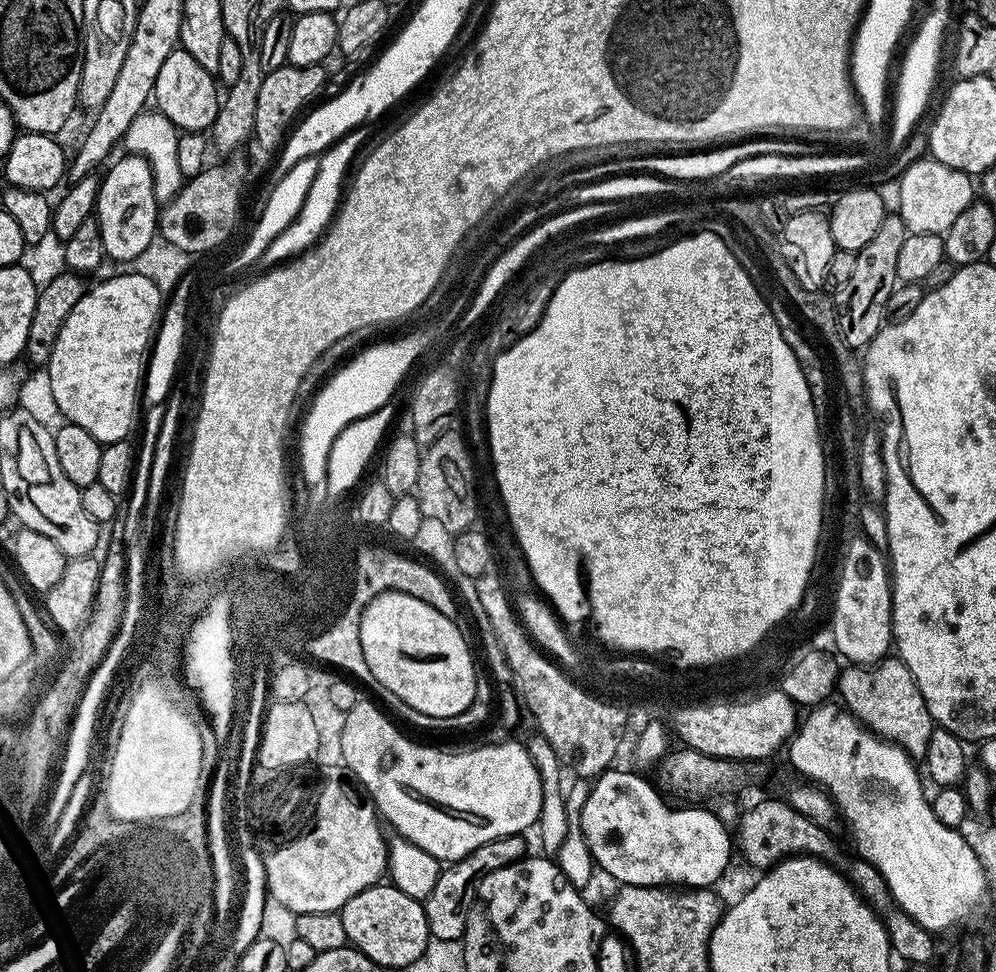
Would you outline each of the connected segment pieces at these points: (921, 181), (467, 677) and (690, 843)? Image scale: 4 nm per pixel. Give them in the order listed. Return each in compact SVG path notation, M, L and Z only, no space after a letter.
M931 158L912 163L898 180L900 190L897 211L909 233L947 232L954 219L974 202L976 188L971 180L969 173L954 170Z
M383 592L364 607L360 641L376 684L393 692L403 706L434 718L451 718L476 699L476 664L457 621L411 592Z
M609 770L600 773L595 777L590 794L586 798L586 806L582 806L582 834L586 834L586 846L590 846L590 854L593 861L597 865L600 864L613 876L614 879L620 880L621 885L633 884L634 886L642 886L643 888L659 888L664 885L668 886L687 886L689 889L694 888L712 888L715 880L723 874L728 868L728 863L732 860L732 852L734 856L734 840L728 837L728 828L715 816L712 812L707 812L704 808L671 808L666 801L663 800L661 789L655 783L652 784L644 776L639 776L636 772L616 772L617 770Z

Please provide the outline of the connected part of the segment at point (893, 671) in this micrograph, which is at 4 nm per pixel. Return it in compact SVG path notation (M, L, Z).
M898 658L877 660L871 667L844 667L838 672L838 696L848 711L876 736L898 745L913 758L923 758L934 721L930 710L926 710L926 698L922 698L918 682L914 682L914 674Z

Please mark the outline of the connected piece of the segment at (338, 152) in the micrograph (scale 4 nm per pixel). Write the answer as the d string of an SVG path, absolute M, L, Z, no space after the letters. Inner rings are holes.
M353 130L347 136L340 137L331 148L319 157L317 174L313 178L313 184L310 186L305 200L302 202L301 209L298 210L295 219L273 238L266 250L262 251L261 256L257 258L254 263L257 273L263 274L309 251L324 235L338 211L338 205L341 203L342 193L346 188L346 177L349 175L348 163L355 158L356 151L364 144L362 133L363 131ZM344 175L346 175L345 180Z

